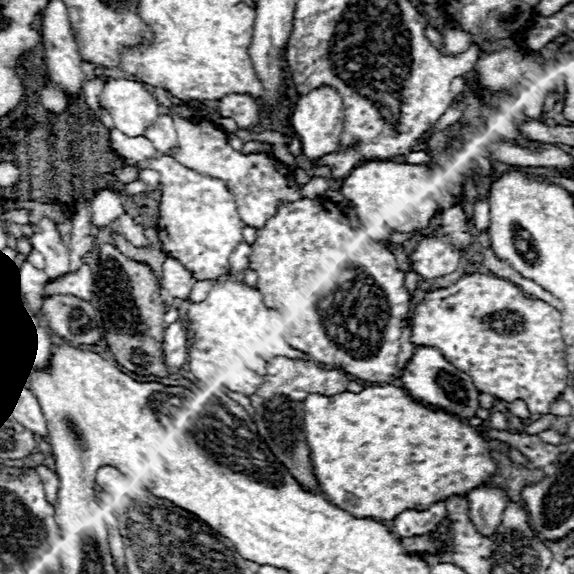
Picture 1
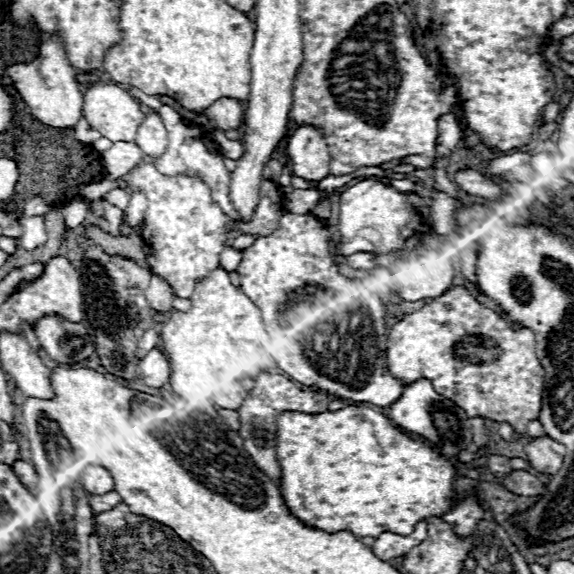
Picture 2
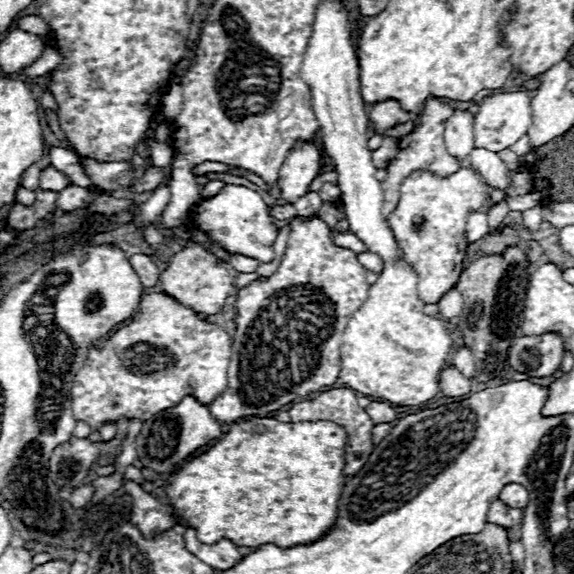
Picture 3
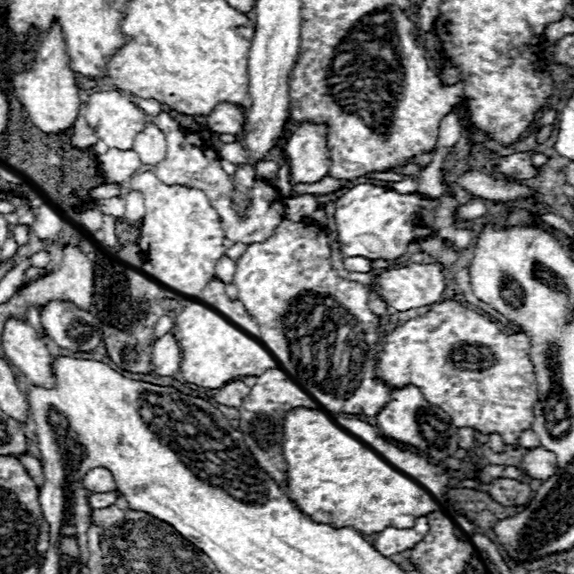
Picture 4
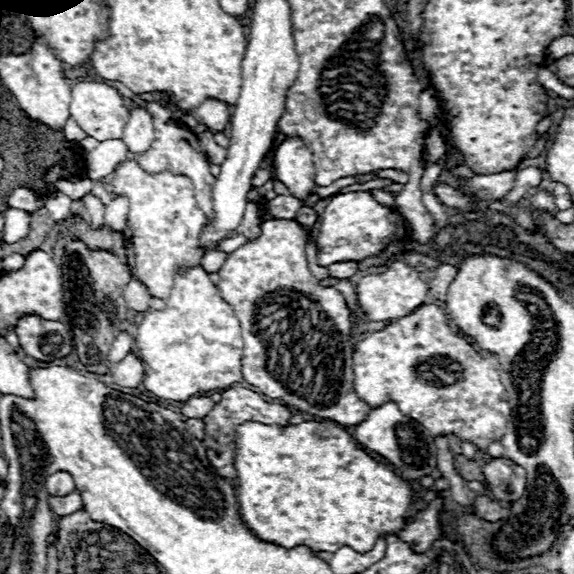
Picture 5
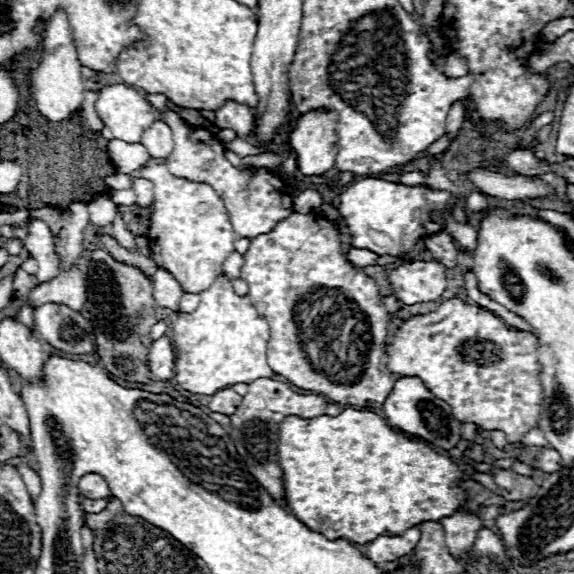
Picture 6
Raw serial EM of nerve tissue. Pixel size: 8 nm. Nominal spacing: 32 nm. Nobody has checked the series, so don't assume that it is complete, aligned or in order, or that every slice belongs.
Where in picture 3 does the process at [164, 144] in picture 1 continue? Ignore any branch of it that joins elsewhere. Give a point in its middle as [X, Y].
[458, 138]

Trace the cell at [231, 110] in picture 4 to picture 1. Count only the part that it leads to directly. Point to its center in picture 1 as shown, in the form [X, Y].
[242, 107]

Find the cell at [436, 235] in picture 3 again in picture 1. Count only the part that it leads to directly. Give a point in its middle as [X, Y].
[199, 224]

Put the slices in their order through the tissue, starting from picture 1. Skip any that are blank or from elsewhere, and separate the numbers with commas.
1, 6, 4, 2, 5, 3

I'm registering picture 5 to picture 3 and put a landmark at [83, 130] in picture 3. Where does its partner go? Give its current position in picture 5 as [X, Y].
[513, 147]

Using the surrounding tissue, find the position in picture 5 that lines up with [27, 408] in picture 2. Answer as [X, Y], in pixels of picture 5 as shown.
[0, 402]

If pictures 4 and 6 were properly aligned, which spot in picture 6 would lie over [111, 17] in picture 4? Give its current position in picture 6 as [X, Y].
[116, 11]

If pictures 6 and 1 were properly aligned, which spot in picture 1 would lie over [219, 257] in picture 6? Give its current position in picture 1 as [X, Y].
[227, 245]

